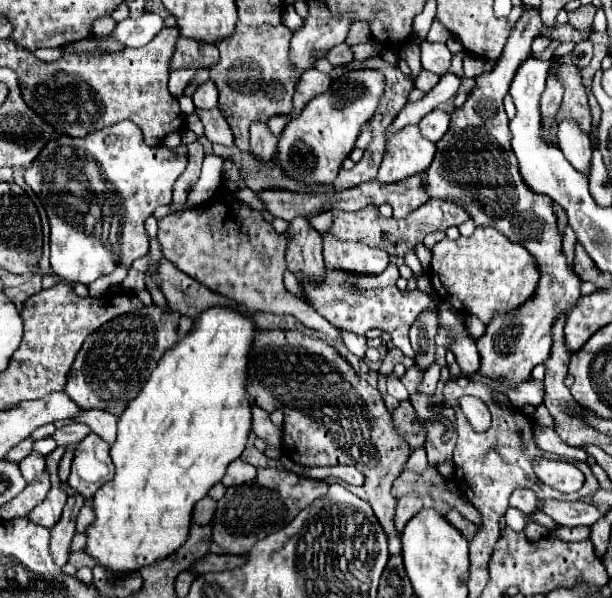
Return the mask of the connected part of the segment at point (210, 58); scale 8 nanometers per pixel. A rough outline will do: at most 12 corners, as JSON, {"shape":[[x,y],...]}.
{"shape":[[180,37],[172,69],[212,67],[218,61],[214,43]]}

